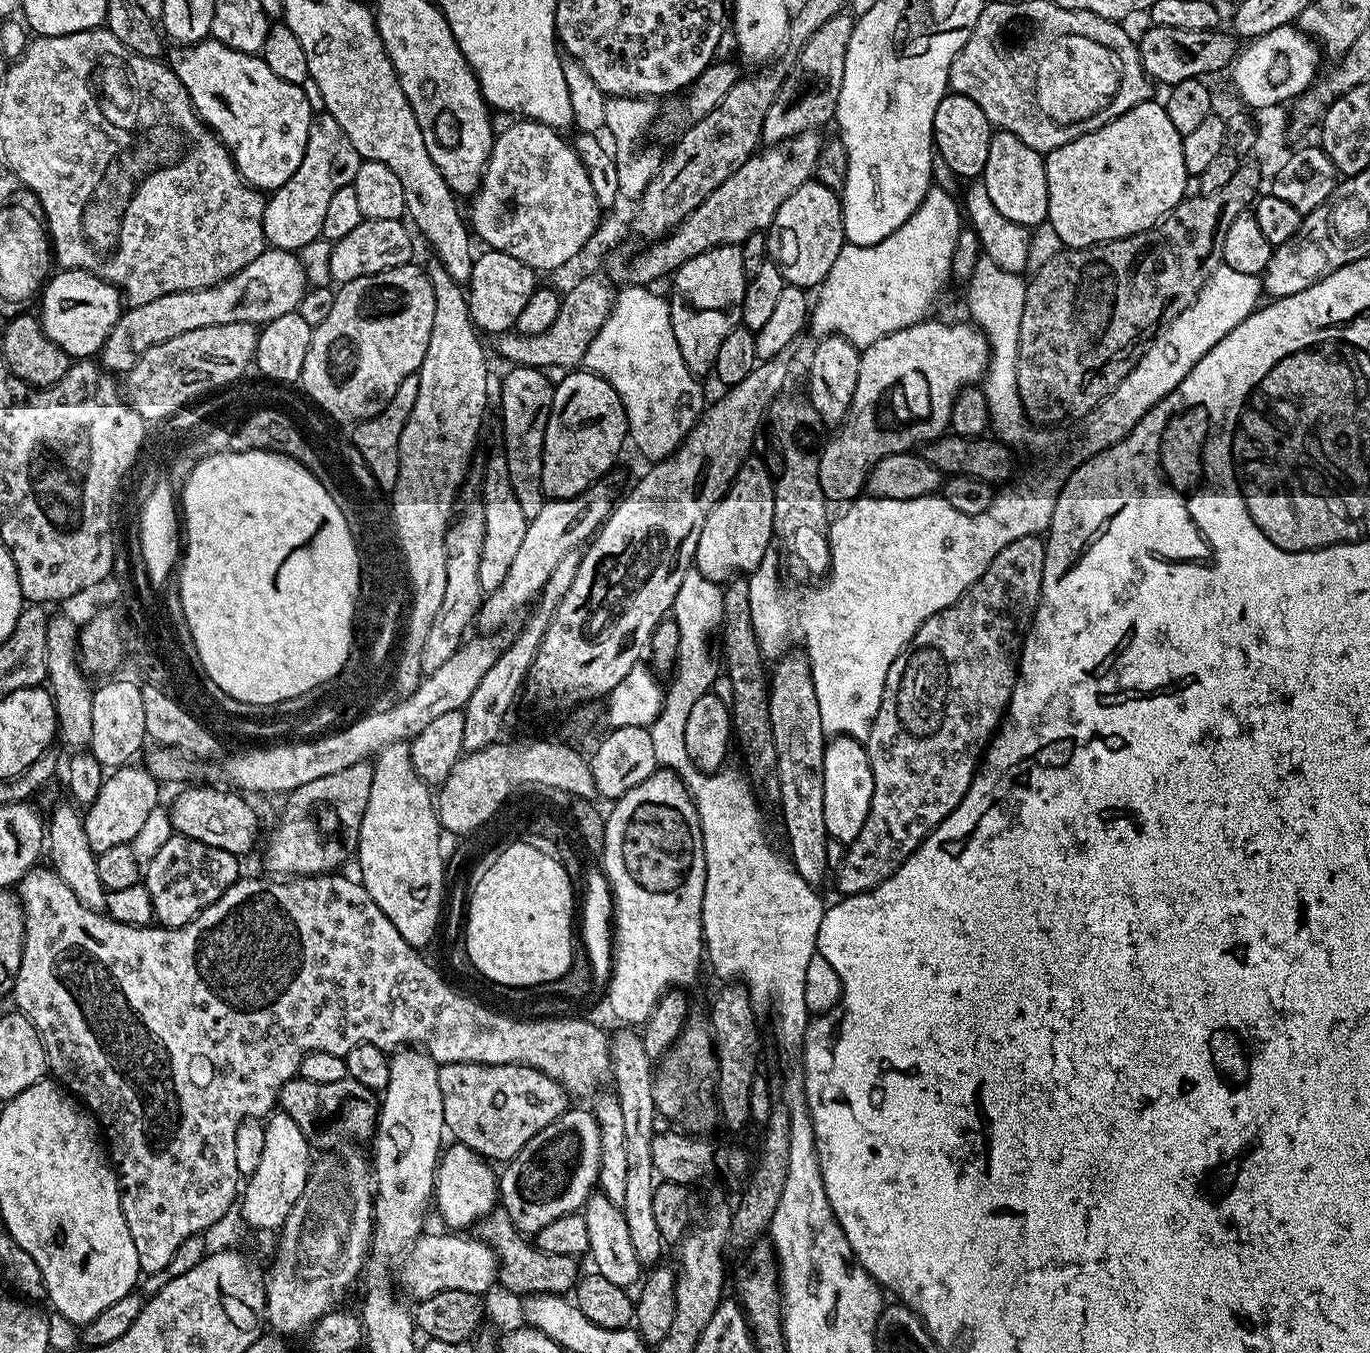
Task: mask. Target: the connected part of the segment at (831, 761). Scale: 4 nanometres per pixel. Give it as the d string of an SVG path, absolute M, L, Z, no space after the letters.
M848 737L829 739L824 746L822 782L826 806L826 830L829 837L839 840L845 846L850 845L854 842L854 838L858 838L862 822L866 822L874 790L874 774L870 770L867 747L861 741Z

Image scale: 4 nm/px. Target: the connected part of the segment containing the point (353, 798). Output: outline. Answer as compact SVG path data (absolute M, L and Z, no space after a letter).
M365 762L355 764L338 774L314 778L306 786L287 793L280 821L264 848L265 873L280 878L303 878L335 873L353 859L360 844L360 827L366 802L370 802L370 782L374 782L374 767Z

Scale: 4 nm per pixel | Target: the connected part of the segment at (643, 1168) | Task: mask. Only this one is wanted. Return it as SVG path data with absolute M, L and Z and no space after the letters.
M620 1030L612 1032L612 1075L611 1083L622 1108L623 1132L626 1138L627 1155L627 1189L622 1211L626 1218L626 1226L630 1229L630 1243L634 1246L634 1254L638 1254L638 1262L642 1266L655 1266L661 1263L660 1256L666 1251L662 1234L658 1232L658 1222L654 1216L654 1194L658 1185L656 1167L652 1161L652 1137L657 1135L656 1120L658 1113L654 1102L654 1061L647 1056L641 1033L636 1030Z

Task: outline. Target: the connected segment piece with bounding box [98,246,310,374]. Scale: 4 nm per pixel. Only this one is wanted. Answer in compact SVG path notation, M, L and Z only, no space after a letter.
M265 247L254 262L213 288L200 288L197 292L166 292L154 302L129 307L100 349L99 363L113 374L127 374L146 350L162 342L170 342L170 338L178 338L178 334L230 322L257 326L269 324L274 322L274 318L282 318L282 314L297 311L309 287L304 261L297 253Z

